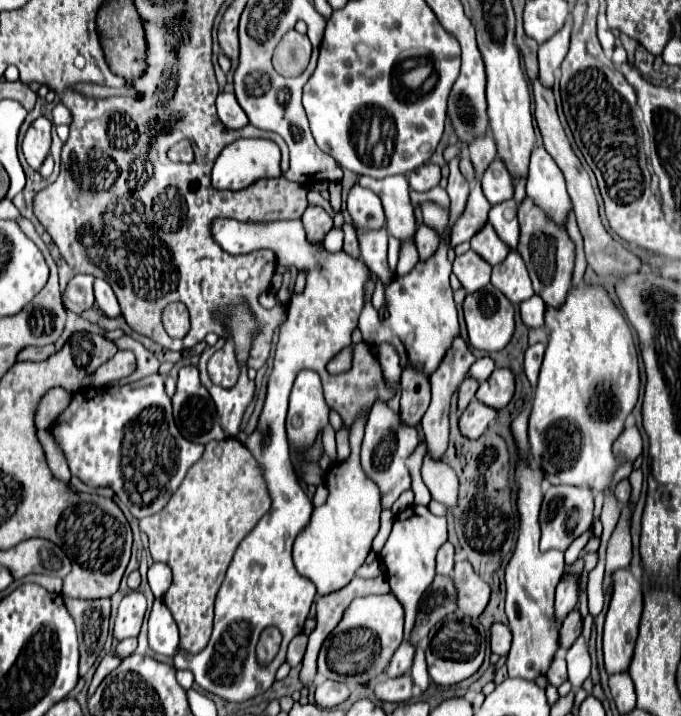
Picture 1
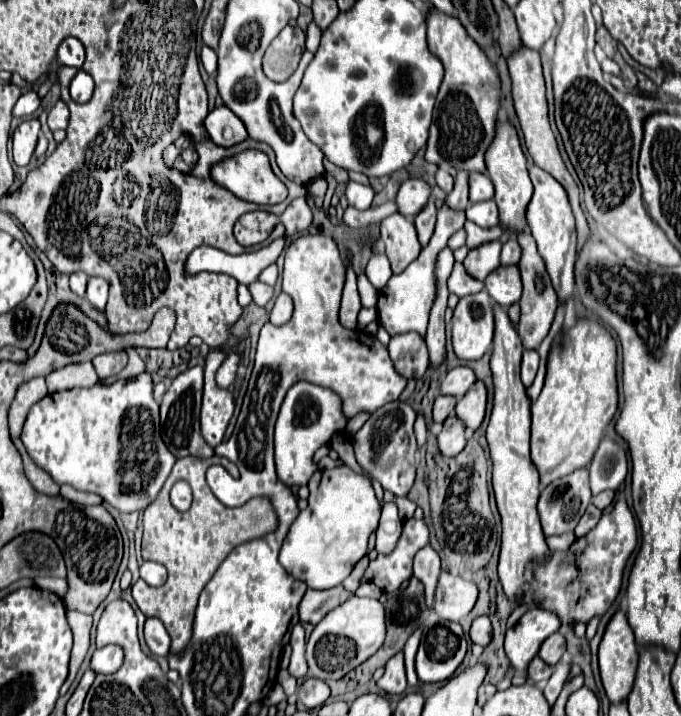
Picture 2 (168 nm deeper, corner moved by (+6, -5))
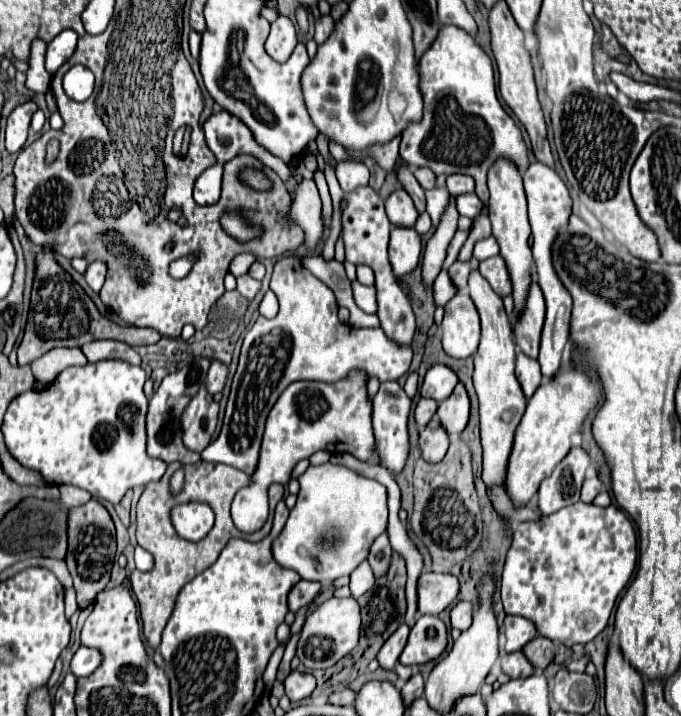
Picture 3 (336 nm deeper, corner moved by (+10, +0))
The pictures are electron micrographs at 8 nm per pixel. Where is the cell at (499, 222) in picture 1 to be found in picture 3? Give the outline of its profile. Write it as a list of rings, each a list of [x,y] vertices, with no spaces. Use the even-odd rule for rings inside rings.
[[[464,193],[464,195],[458,195],[456,197],[456,207],[458,207],[458,213],[460,215],[470,217],[470,219],[476,219],[482,213],[484,203],[478,201],[478,195],[476,193]]]

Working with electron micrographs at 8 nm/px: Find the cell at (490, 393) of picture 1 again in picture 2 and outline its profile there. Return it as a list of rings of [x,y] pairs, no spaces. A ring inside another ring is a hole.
[[[474,382],[474,386],[458,400],[454,412],[456,412],[456,418],[462,420],[462,424],[466,426],[466,432],[472,434],[484,420],[486,386],[482,382]]]

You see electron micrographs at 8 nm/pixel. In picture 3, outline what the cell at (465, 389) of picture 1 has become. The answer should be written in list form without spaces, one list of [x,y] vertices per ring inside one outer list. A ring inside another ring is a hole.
[[[420,399],[418,405],[416,405],[416,423],[418,423],[418,429],[426,427],[426,423],[430,423],[432,415],[436,413],[438,409],[438,403],[434,399]]]

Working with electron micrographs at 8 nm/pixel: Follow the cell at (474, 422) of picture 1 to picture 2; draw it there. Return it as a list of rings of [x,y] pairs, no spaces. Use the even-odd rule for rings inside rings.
[[[450,414],[442,424],[442,432],[438,434],[438,450],[442,456],[456,456],[466,446],[466,428],[462,422]]]

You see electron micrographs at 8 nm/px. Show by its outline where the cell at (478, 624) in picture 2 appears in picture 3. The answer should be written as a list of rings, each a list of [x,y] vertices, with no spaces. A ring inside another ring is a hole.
[[[466,601],[456,603],[450,611],[452,627],[460,629],[460,631],[466,631],[466,627],[470,627],[470,623],[472,623],[472,611],[474,611],[472,603],[466,603]]]

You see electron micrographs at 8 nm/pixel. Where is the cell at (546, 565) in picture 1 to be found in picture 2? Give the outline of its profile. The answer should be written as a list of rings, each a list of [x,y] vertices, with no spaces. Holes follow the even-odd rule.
[[[494,304],[494,346],[490,354],[490,370],[494,382],[494,402],[492,414],[486,428],[486,440],[492,460],[492,490],[496,506],[502,518],[502,538],[500,538],[500,564],[498,576],[504,586],[504,592],[512,604],[522,598],[522,580],[526,564],[530,560],[546,560],[550,548],[546,546],[536,502],[540,496],[538,488],[538,470],[530,460],[530,398],[524,384],[520,382],[520,360],[522,360],[522,342],[508,318],[508,312],[502,306]]]

